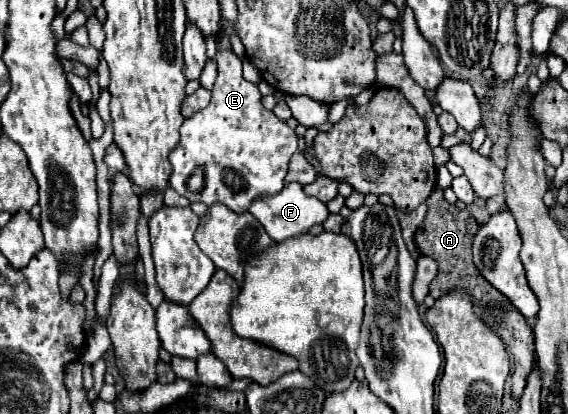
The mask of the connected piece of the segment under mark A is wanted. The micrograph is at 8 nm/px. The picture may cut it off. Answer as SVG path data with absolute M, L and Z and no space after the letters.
M441 187L433 189L433 193L427 197L427 205L429 205L429 211L427 211L423 223L417 227L415 243L423 255L429 255L439 263L439 275L435 277L435 281L431 281L429 293L435 299L439 299L455 289L463 289L471 295L477 317L501 337L501 341L507 345L507 349L513 355L513 365L515 365L513 367L513 397L521 397L521 393L527 385L527 377L533 371L533 363L535 363L533 327L501 291L497 291L493 285L489 285L489 281L485 281L485 277L475 267L473 255L471 255L471 243L473 243L475 233L479 231L479 223L475 221L475 217L467 209L461 211L455 205L447 203Z

